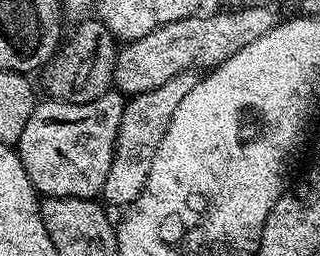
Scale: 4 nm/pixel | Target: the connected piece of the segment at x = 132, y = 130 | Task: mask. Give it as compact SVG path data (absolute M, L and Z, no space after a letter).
M186 70L165 80L165 84L160 84L149 92L134 95L124 105L121 128L115 141L113 164L109 168L109 176L105 176L105 184L101 191L102 201L108 207L126 208L137 200L137 196L141 196L145 180L149 180L149 172L153 168L153 156L157 156L157 148L161 148L161 140L165 140L165 132L173 120L173 112L177 112L181 100L185 100L185 96L193 92L199 80L198 73Z

